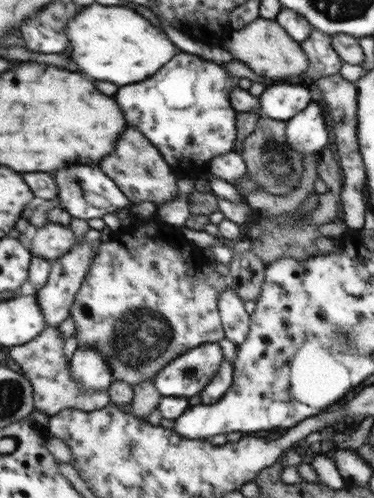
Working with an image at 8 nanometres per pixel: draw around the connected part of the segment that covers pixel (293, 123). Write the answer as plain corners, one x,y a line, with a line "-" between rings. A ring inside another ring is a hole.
312,101
298,114
285,121
285,142
292,150
305,155
326,146
326,124
318,103

